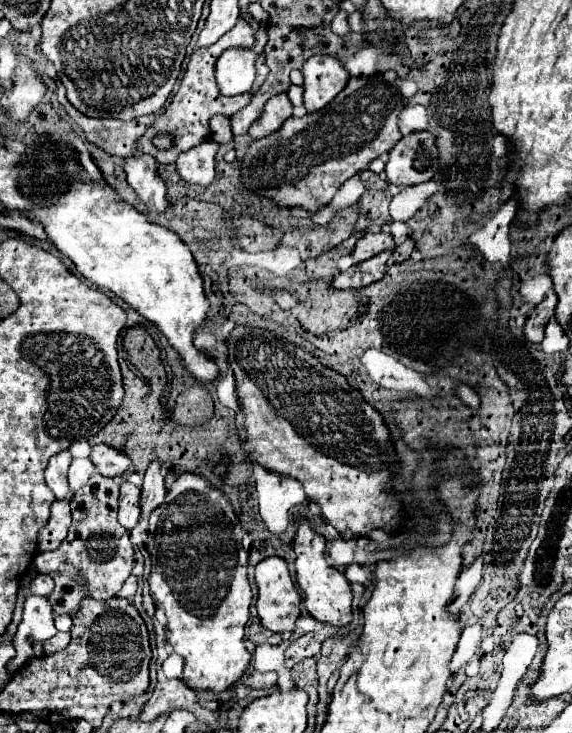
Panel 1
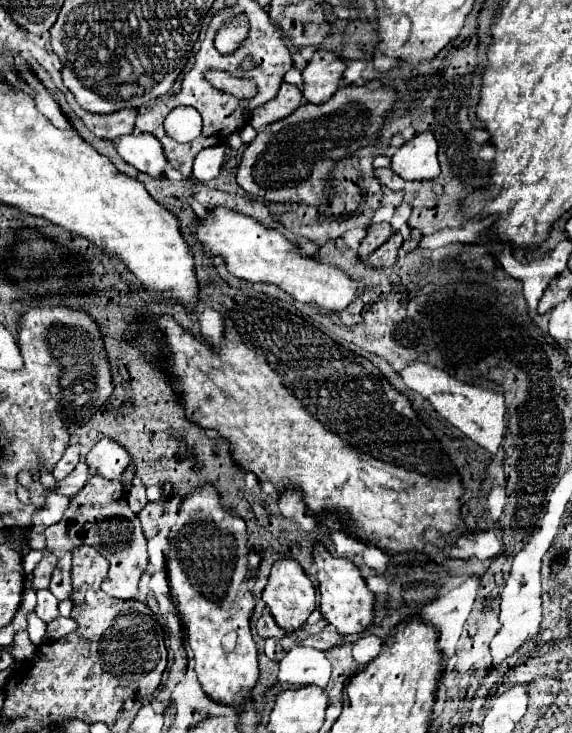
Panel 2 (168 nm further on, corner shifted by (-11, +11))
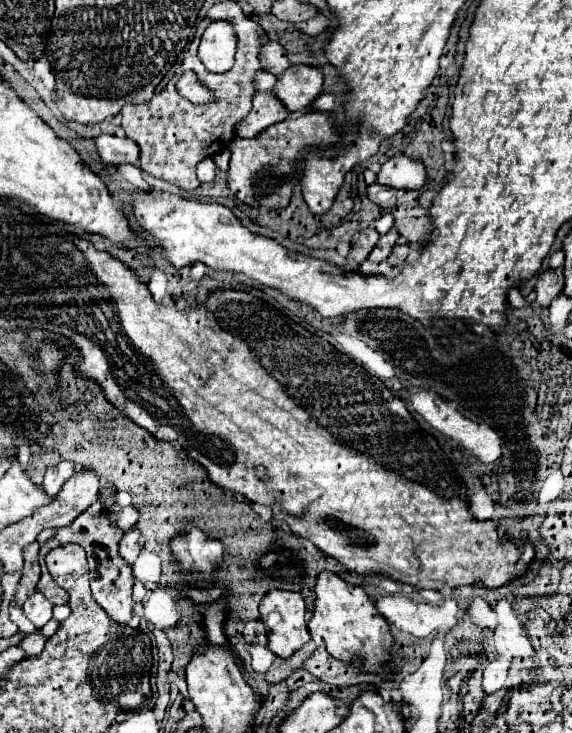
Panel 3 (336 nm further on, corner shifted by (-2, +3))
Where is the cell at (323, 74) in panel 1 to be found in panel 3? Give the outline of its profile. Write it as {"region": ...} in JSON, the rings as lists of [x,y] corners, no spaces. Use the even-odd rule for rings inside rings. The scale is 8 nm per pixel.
{"region":[[[289,66],[279,78],[275,88],[271,90],[289,112],[297,112],[307,108],[319,94],[323,86],[323,74],[311,66]]]}

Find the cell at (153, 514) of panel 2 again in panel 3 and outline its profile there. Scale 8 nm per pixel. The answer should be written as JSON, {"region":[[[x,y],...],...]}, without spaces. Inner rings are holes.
{"region":[[[131,528],[125,536],[123,536],[123,540],[121,540],[121,544],[119,544],[119,556],[123,556],[123,560],[127,562],[127,564],[133,564],[135,560],[137,560],[137,556],[139,556],[139,552],[141,552],[141,548],[139,548],[139,544],[137,544],[137,536],[139,536],[139,530],[135,530],[135,528]]]}

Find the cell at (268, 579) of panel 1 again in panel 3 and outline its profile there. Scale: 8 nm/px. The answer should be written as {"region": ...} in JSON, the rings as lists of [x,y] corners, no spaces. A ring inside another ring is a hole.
{"region":[[[271,590],[263,598],[259,612],[267,628],[267,648],[275,656],[289,658],[311,640],[305,622],[305,600],[301,594]]]}

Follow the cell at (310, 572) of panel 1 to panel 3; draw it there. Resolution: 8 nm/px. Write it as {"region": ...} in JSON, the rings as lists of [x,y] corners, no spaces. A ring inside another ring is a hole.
{"region":[[[321,572],[315,586],[315,596],[317,600],[313,618],[307,624],[309,632],[323,638],[325,648],[333,658],[343,662],[359,662],[361,672],[371,672],[387,680],[391,670],[385,668],[385,664],[391,660],[393,636],[389,632],[387,620],[379,614],[367,592],[361,586],[345,582],[333,572]]]}

